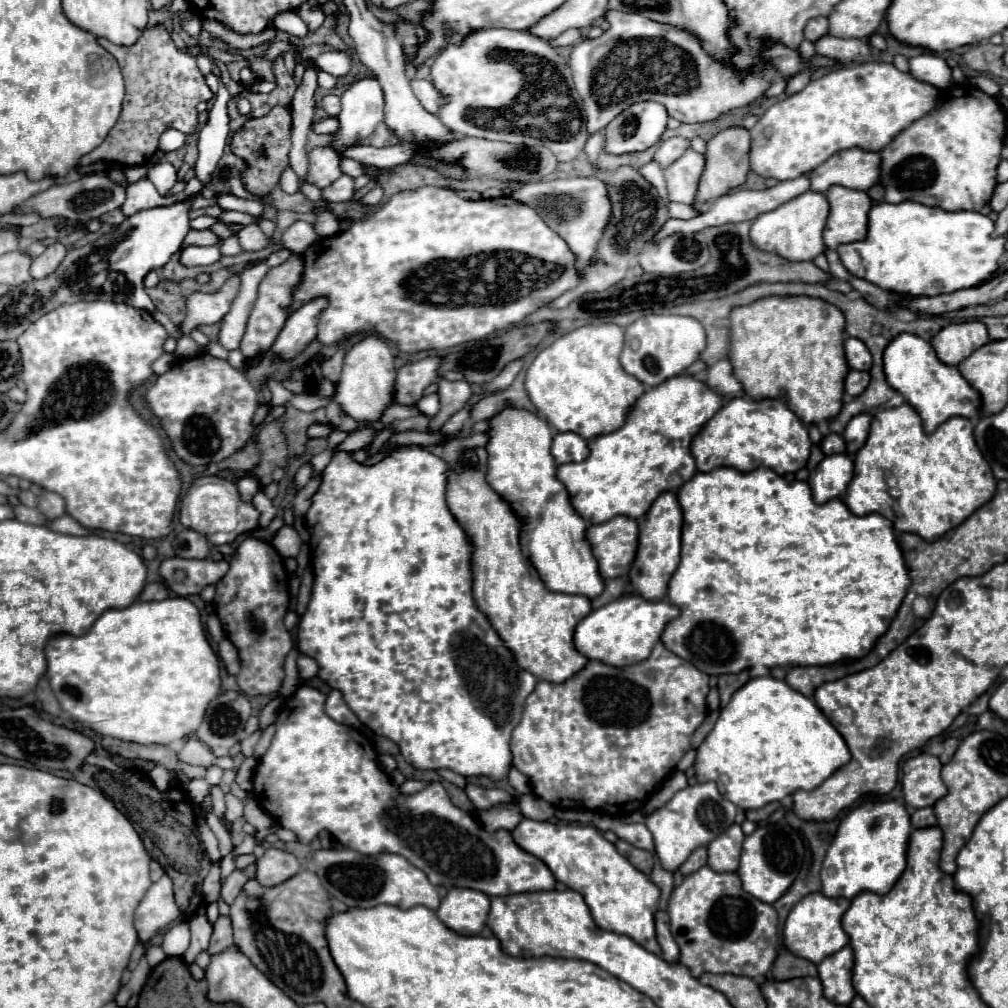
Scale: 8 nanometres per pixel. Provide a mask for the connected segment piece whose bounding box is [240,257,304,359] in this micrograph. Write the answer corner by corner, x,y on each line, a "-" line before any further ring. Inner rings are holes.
294,257
294,259
288,259
286,263
270,269
270,273
266,273
266,277
262,279
260,283
260,289
258,289
258,299
256,299
256,305
250,313
250,319
248,319
248,325
246,325
246,333
240,341
240,351
244,353
246,359
252,359
256,357
258,353
264,353
272,347
274,339
278,337
286,317
288,317
288,309
292,305
292,299
294,299
294,289
298,287
298,283
302,281
302,273
304,273
304,263

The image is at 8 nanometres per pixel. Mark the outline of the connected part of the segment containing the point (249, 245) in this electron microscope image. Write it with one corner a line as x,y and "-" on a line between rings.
250,223
246,227
242,227
238,233
236,233
238,241
240,241
240,247
244,251
258,251
262,247
268,245
268,237
260,231
258,223

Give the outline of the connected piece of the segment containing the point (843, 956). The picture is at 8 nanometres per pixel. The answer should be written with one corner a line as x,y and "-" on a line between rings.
846,945
838,953
826,957
822,963
818,963
818,977
822,981
824,997
828,1001
848,1005
852,1001
852,997
856,995
856,991
852,987
852,977
850,977
852,959
854,959
852,947

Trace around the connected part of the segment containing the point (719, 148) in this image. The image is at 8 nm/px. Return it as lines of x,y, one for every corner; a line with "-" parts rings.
730,127
716,133
706,147
706,167
698,185
698,201
714,201
716,197
726,195
730,189
740,187
746,181
750,151
750,131
744,127

